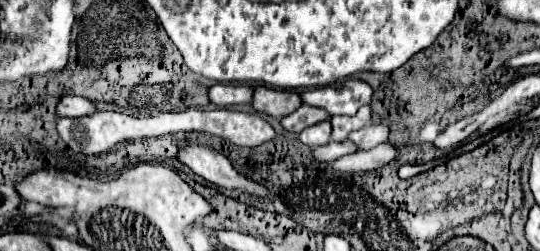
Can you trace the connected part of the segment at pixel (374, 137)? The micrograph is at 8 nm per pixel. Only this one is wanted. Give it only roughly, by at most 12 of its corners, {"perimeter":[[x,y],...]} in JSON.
{"perimeter":[[366,125],[348,139],[358,151],[372,149],[388,139],[388,127]]}

